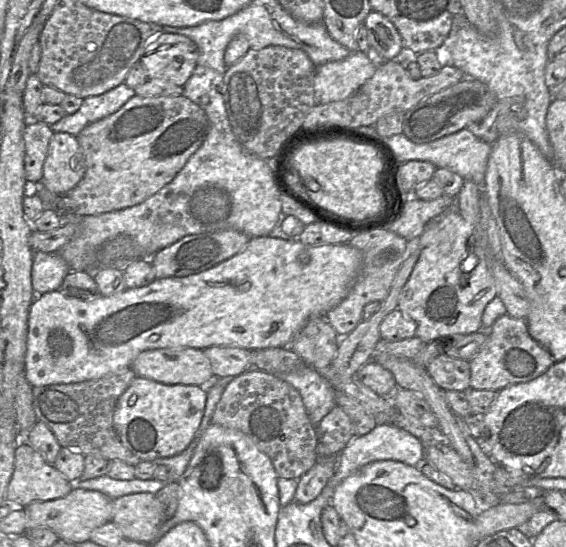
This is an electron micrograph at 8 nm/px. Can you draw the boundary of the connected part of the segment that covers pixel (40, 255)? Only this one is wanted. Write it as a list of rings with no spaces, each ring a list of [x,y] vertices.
[[[40,252],[33,254],[31,271],[32,287],[36,295],[59,290],[70,267],[59,252]]]

